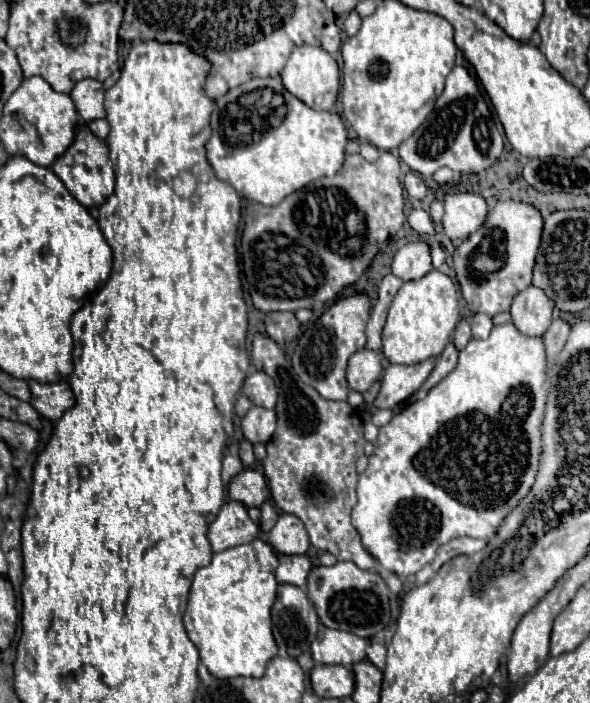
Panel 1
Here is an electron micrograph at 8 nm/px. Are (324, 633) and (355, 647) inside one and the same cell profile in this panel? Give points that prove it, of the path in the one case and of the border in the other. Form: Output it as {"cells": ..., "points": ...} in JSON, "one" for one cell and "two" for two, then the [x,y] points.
{"cells":"one","points":[[348,644]]}

